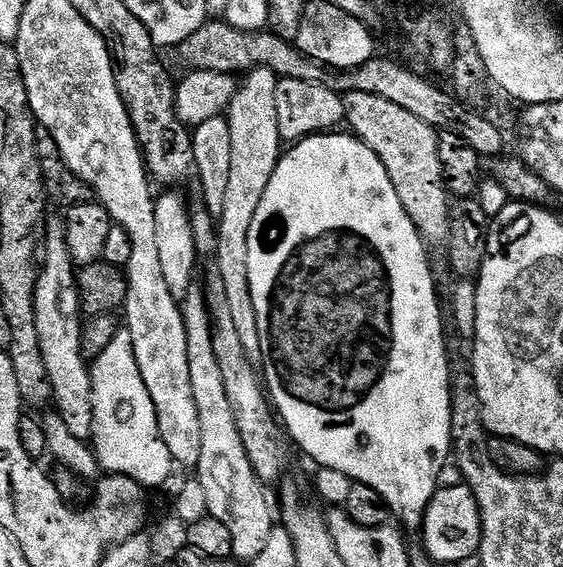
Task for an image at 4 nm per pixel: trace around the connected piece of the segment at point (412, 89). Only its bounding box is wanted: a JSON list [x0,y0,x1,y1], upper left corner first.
[176,18,502,158]

